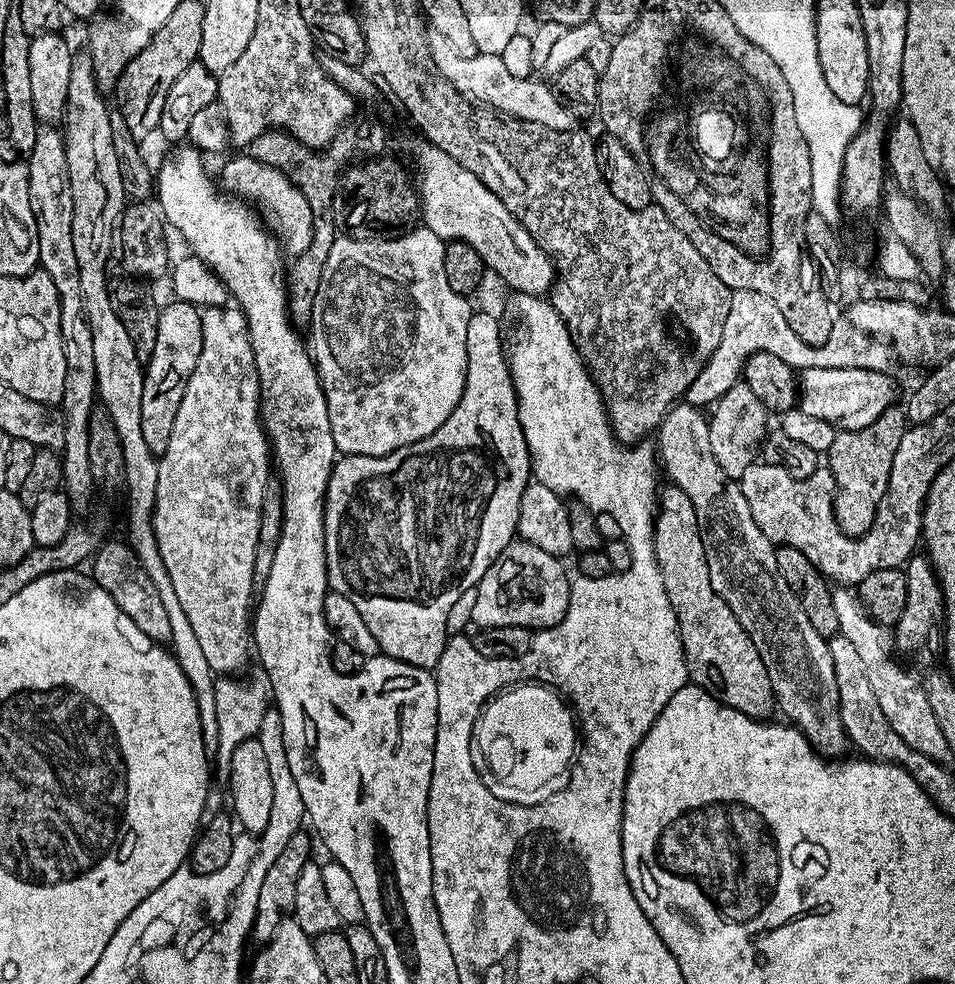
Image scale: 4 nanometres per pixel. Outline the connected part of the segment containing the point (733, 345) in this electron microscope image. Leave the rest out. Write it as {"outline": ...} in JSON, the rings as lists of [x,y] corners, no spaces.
{"outline":[[[754,290],[733,291],[732,309],[728,315],[728,330],[722,334],[722,342],[718,350],[701,368],[698,378],[689,386],[686,393],[687,403],[693,406],[715,405],[730,386],[734,386],[742,376],[744,363],[756,352],[778,354],[782,362],[786,362],[794,370],[817,368],[818,370],[850,370],[865,368],[878,372],[888,372],[894,357],[891,348],[876,336],[868,336],[858,326],[854,326],[846,318],[835,321],[830,330],[830,338],[820,348],[810,346],[790,330],[786,318],[782,318],[782,310],[770,298],[758,294]]]}

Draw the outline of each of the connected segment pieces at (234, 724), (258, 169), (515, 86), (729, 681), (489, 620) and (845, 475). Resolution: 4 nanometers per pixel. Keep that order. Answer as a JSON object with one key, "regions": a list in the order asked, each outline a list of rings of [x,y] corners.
{"regions":[[[[255,669],[251,678],[224,674],[215,679],[214,697],[216,721],[218,723],[218,744],[214,753],[214,780],[220,787],[227,787],[230,774],[230,760],[234,750],[246,740],[253,739],[266,711],[270,709],[271,702],[275,699],[273,684],[263,669]]],[[[241,154],[225,162],[218,180],[229,193],[239,194],[244,198],[253,196],[260,203],[259,211],[263,219],[270,225],[271,231],[289,257],[301,256],[307,250],[314,238],[314,214],[310,210],[310,202],[306,202],[306,194],[302,194],[302,190],[298,190],[298,186],[294,186],[294,182],[290,182],[290,178],[282,174],[282,170],[266,166],[253,156]]],[[[434,31],[427,33],[428,49],[436,68],[458,90],[465,100],[471,100],[480,106],[487,106],[503,115],[513,116],[526,122],[538,122],[542,126],[550,126],[550,130],[571,132],[577,127],[578,117],[566,108],[557,98],[555,91],[544,84],[539,84],[536,78],[514,78],[508,73],[500,56],[477,52],[475,56],[458,54],[446,42],[443,34]]],[[[668,486],[668,489],[661,491],[658,496],[658,511],[656,513],[656,534],[654,536],[654,552],[656,561],[660,567],[662,574],[662,586],[666,586],[666,598],[670,600],[670,606],[676,615],[676,621],[680,624],[680,637],[682,638],[682,650],[684,651],[684,661],[688,667],[688,678],[691,683],[699,686],[699,688],[709,689],[713,696],[728,708],[738,710],[742,714],[746,714],[750,718],[764,722],[769,719],[768,716],[774,712],[774,697],[772,687],[770,686],[770,674],[766,670],[766,666],[762,662],[762,658],[758,654],[758,650],[754,646],[754,642],[750,642],[750,638],[746,634],[744,627],[738,622],[738,618],[734,618],[734,610],[730,610],[730,606],[726,606],[726,602],[714,590],[714,586],[710,586],[710,570],[706,566],[706,550],[702,546],[702,538],[700,537],[700,527],[698,526],[698,514],[694,514],[694,502],[690,502],[690,498],[686,498],[686,494],[682,494],[682,490],[675,486]]],[[[517,539],[507,544],[502,554],[486,570],[486,574],[475,587],[472,624],[477,629],[494,626],[522,626],[539,630],[553,628],[555,624],[562,622],[570,602],[570,576],[564,573],[564,568],[560,564],[563,563],[557,557],[546,554],[546,550],[538,550],[538,546],[527,544],[525,540]]],[[[893,406],[885,410],[870,426],[862,430],[837,431],[834,446],[826,453],[826,467],[832,471],[836,491],[832,497],[832,509],[836,525],[857,538],[868,533],[876,511],[890,482],[890,470],[894,466],[894,454],[898,454],[898,442],[902,442],[909,427],[905,409]]]]}

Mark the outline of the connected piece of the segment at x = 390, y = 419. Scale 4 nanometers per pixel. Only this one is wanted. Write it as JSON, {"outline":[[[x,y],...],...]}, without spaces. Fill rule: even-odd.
{"outline":[[[417,226],[411,232],[404,233],[403,236],[393,236],[391,238],[377,238],[374,240],[357,240],[354,236],[347,234],[337,235],[334,246],[330,246],[330,258],[326,258],[326,266],[322,270],[322,282],[318,282],[318,294],[314,298],[314,306],[312,307],[312,322],[310,331],[312,331],[312,340],[310,336],[310,351],[312,359],[316,362],[316,369],[320,375],[322,382],[322,390],[326,394],[326,408],[330,410],[330,428],[334,434],[334,446],[337,453],[346,456],[385,456],[394,450],[398,450],[407,444],[418,442],[422,438],[426,438],[430,434],[434,434],[438,430],[438,426],[442,426],[446,422],[446,418],[450,418],[450,414],[454,410],[454,406],[458,406],[458,402],[462,398],[462,390],[464,389],[464,379],[468,373],[468,355],[466,354],[466,326],[470,322],[474,311],[473,305],[468,305],[469,301],[458,295],[454,290],[450,290],[450,282],[446,282],[446,270],[444,269],[444,245],[445,241],[438,238],[438,234],[434,234],[428,228]]]}

